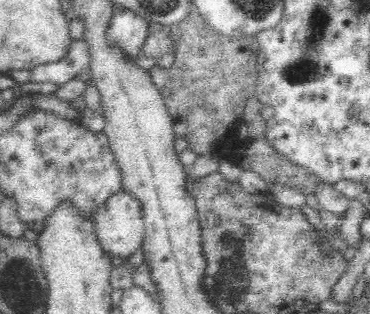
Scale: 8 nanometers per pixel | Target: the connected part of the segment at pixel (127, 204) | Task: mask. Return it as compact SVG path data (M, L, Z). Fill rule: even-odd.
M126 192L110 196L95 213L94 232L108 256L128 259L140 250L145 232L140 204Z

